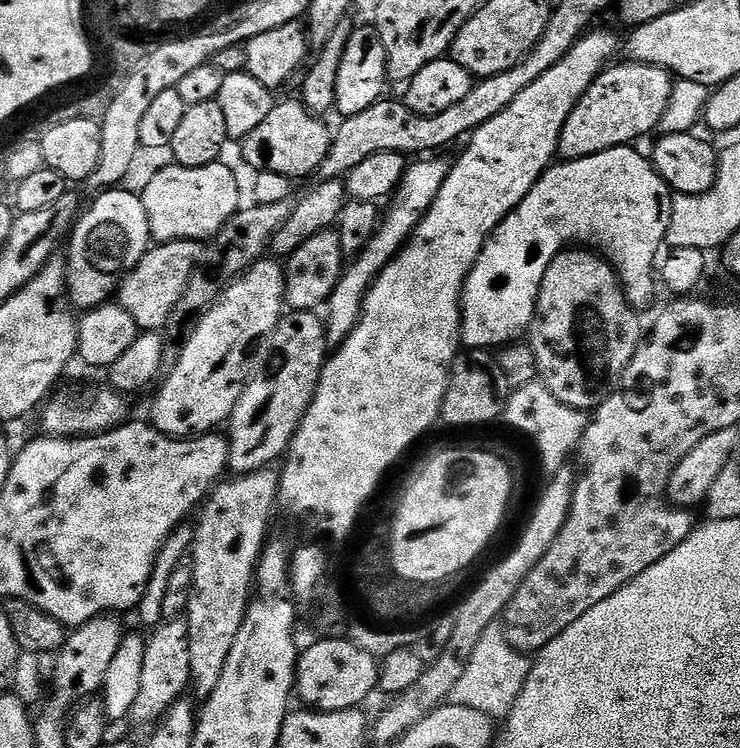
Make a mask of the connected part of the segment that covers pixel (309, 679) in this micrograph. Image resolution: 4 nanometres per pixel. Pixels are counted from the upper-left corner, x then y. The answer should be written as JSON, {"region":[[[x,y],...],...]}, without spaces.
{"region":[[[347,638],[338,640],[317,639],[308,649],[299,653],[296,662],[296,682],[294,685],[298,696],[305,700],[307,707],[321,712],[337,712],[363,705],[363,700],[378,688],[380,670],[377,657],[370,655],[366,650],[359,649]]]}

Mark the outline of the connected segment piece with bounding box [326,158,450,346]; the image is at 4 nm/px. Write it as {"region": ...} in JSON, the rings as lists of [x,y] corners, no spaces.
{"region":[[[420,158],[409,163],[408,168],[404,171],[402,182],[396,187],[395,193],[391,197],[392,209],[388,213],[386,211],[383,213],[373,236],[369,238],[364,248],[355,255],[351,263],[345,267],[338,286],[334,286],[326,305],[329,345],[339,346],[343,344],[345,338],[355,330],[364,309],[364,295],[372,287],[372,283],[376,281],[376,276],[382,274],[384,267],[404,249],[408,239],[412,237],[414,230],[419,226],[421,215],[428,212],[434,198],[438,198],[438,190],[442,190],[450,164],[449,161],[436,159],[440,158]]]}

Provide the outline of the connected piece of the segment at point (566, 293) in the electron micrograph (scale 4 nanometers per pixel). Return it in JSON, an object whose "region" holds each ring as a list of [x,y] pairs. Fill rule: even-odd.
{"region":[[[565,250],[554,258],[554,262],[550,262],[550,266],[546,270],[546,274],[542,278],[542,286],[538,294],[538,302],[536,303],[536,317],[532,319],[530,329],[530,343],[534,350],[534,358],[536,359],[536,371],[540,383],[550,390],[550,394],[554,394],[554,398],[558,398],[558,402],[562,402],[571,408],[582,408],[585,410],[595,410],[600,407],[602,402],[606,402],[606,398],[610,398],[612,393],[620,387],[620,380],[624,376],[626,366],[630,366],[630,362],[634,358],[634,354],[639,350],[642,343],[642,332],[640,336],[640,320],[641,313],[635,312],[624,293],[624,288],[620,284],[620,278],[616,271],[612,269],[612,265],[604,259],[603,256],[592,250]]]}

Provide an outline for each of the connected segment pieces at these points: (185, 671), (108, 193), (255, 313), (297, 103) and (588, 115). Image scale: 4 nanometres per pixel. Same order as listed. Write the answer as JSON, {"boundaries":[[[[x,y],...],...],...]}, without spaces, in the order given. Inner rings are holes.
{"boundaries":[[[[177,618],[157,624],[146,640],[146,658],[142,662],[142,690],[138,690],[138,702],[134,702],[131,719],[140,724],[148,724],[147,726],[155,725],[185,695],[184,691],[189,691],[191,682],[187,619]]],[[[117,186],[101,191],[97,196],[100,197],[93,202],[92,209],[75,221],[67,241],[66,295],[71,307],[76,310],[109,303],[124,277],[136,269],[150,247],[146,206],[137,193]]],[[[261,258],[256,265],[248,269],[243,276],[237,276],[221,291],[219,300],[212,309],[196,323],[183,341],[178,364],[174,370],[167,373],[164,385],[159,385],[160,393],[152,404],[150,423],[162,434],[177,438],[195,438],[211,433],[225,423],[231,416],[238,398],[244,392],[246,375],[244,376],[244,359],[252,348],[255,340],[271,337],[280,317],[285,315],[284,303],[284,268],[276,265],[272,258]]],[[[281,99],[255,130],[242,141],[244,160],[256,172],[273,172],[300,182],[303,176],[319,173],[332,145],[333,129],[323,124],[319,115],[304,107],[299,99]]],[[[613,63],[605,68],[588,87],[586,94],[582,94],[570,118],[566,118],[558,149],[564,160],[577,160],[602,154],[611,148],[632,146],[637,143],[635,140],[659,129],[671,98],[674,83],[672,73],[653,64],[623,63]]]]}

